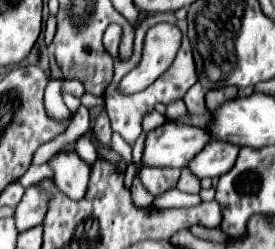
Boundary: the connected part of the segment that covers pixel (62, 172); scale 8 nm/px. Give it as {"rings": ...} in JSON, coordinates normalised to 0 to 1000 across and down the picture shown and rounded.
{"rings":[[[207,606],[171,663],[193,687],[200,743],[258,799],[295,799],[324,735],[324,663],[273,606]]]}

